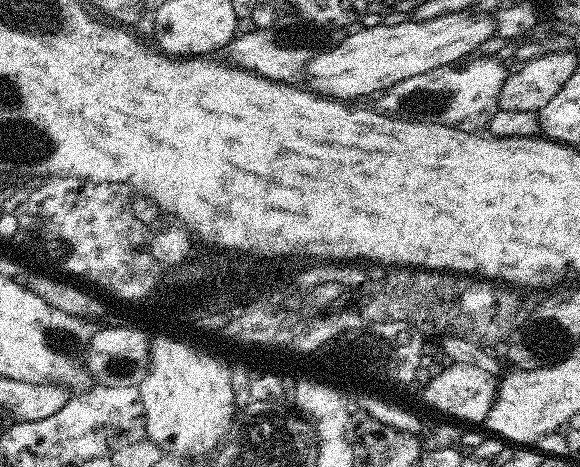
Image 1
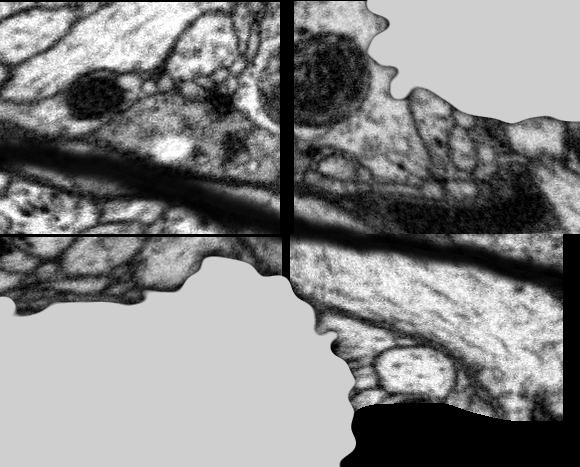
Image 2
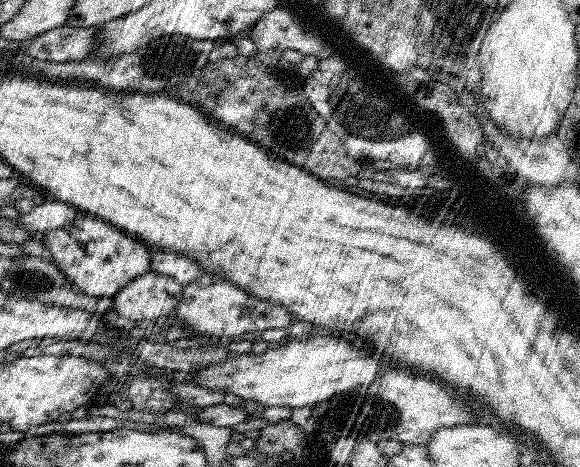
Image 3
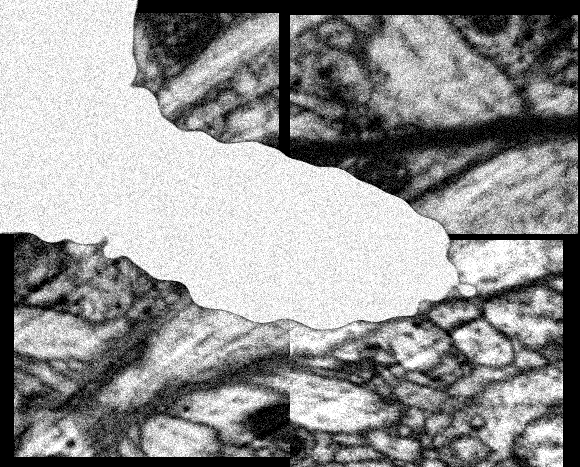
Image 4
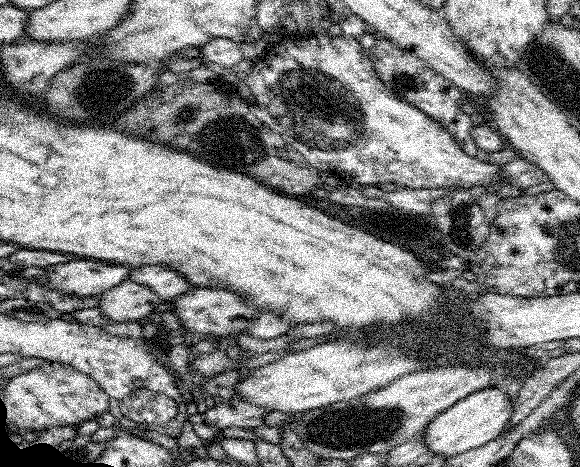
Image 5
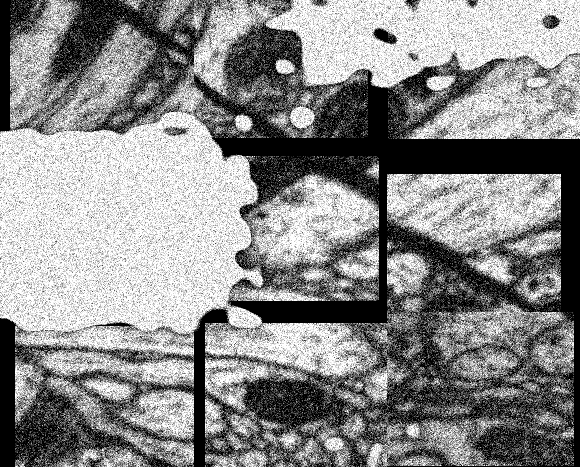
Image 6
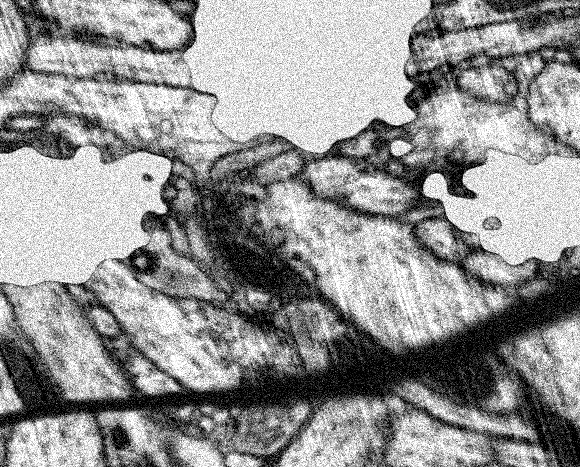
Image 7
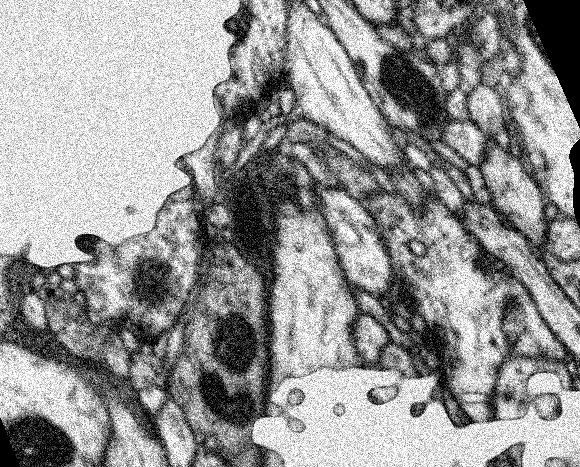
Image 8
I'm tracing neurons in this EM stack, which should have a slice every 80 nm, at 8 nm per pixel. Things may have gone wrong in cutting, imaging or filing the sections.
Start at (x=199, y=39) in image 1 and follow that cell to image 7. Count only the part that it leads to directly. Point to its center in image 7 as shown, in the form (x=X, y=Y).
(x=132, y=16)

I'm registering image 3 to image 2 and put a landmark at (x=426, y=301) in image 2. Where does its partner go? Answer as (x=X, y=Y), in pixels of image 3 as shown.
(x=479, y=359)

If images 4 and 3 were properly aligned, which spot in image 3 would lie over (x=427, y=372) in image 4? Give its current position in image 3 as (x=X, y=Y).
(x=213, y=331)

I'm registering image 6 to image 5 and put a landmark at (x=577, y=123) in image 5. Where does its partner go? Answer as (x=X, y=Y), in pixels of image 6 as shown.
(x=61, y=92)

